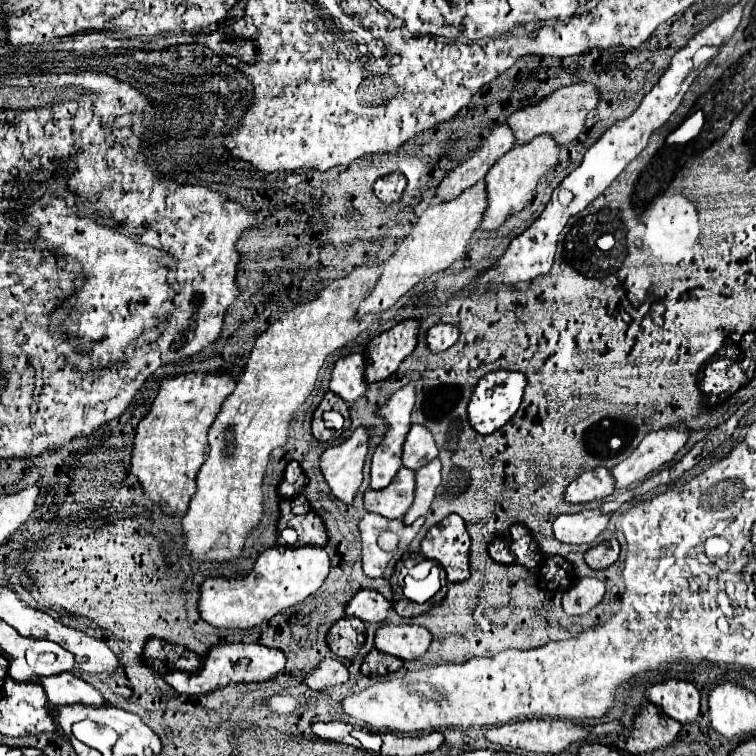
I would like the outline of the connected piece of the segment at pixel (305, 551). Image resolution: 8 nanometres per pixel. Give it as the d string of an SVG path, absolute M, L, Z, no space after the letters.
M324 547L266 549L244 579L206 579L200 597L200 615L214 627L250 629L316 593L330 573L330 555Z

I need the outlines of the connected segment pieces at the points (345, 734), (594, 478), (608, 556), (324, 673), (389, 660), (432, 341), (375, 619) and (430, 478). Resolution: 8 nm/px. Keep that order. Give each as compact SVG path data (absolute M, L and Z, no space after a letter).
M334 721L334 723L314 723L312 731L322 737L322 739L330 739L336 743L346 743L346 745L354 745L360 747L360 743L350 735L352 725L350 723L342 723L342 721Z
M596 467L592 471L582 473L574 479L566 489L566 499L570 503L586 503L612 495L616 491L616 481L606 467Z
M608 539L608 541L602 541L596 547L588 549L584 559L586 559L586 563L592 569L606 569L606 567L610 567L618 559L618 553L620 553L618 541L616 539Z
M324 659L320 661L314 671L306 677L306 685L312 689L312 691L326 691L328 687L336 687L336 685L342 685L350 679L350 671L346 669L346 665L338 659Z
M372 649L368 653L368 657L364 659L364 663L362 663L362 673L366 677L374 677L374 675L376 677L382 677L382 675L388 675L388 673L398 671L402 667L402 663L404 661L400 661L400 659L392 657L392 655L384 655L384 653Z
M438 323L434 327L430 327L428 331L428 347L432 351L444 351L448 349L450 345L454 345L460 337L460 329L456 325L450 325L450 323Z
M362 589L346 605L346 615L358 617L364 623L382 623L382 621L386 621L390 607L392 607L392 603L388 599L384 599L378 591Z
M434 459L416 471L416 499L414 499L412 507L408 509L408 513L404 515L404 523L414 523L418 517L422 517L430 511L434 493L440 483L442 483L440 459Z

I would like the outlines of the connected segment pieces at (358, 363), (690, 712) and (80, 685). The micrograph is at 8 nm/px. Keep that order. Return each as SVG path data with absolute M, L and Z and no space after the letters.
M360 353L338 359L334 365L334 371L332 371L330 391L340 395L346 403L358 401L360 397L364 397L364 393L368 389L364 371L366 371L366 361L364 361L364 355L360 355Z
M662 681L646 691L646 697L678 723L694 723L700 715L700 693L688 681Z
M74 673L54 675L52 679L40 679L40 683L48 695L48 701L56 707L64 707L64 705L108 707L110 705L96 687L76 677Z

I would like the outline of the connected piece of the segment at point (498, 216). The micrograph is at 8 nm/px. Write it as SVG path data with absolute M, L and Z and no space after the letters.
M540 135L526 145L514 145L506 155L502 155L486 173L486 195L488 207L480 219L480 231L498 229L510 215L522 211L534 197L534 187L538 179L554 167L558 161L558 145L550 135Z

